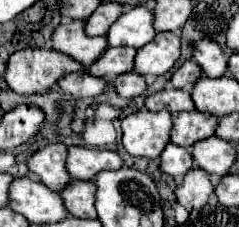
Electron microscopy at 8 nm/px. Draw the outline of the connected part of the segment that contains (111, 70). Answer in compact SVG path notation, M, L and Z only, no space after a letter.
M132 46L108 48L104 56L88 68L88 72L92 76L108 78L110 82L114 82L114 78L118 78L120 74L134 70L134 56L136 56L136 48Z

